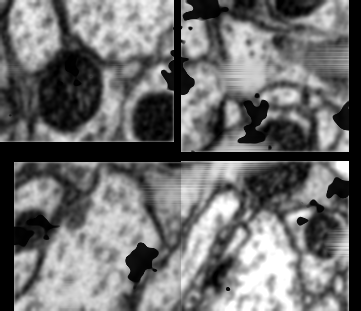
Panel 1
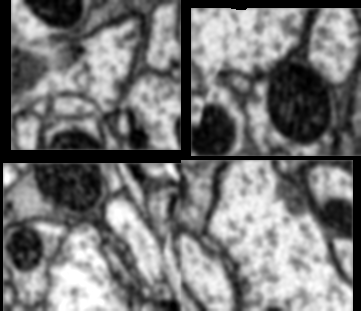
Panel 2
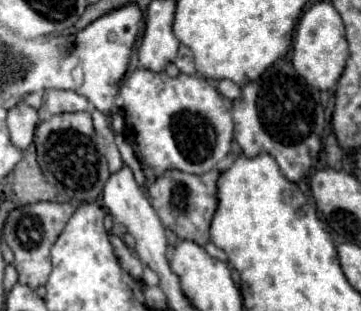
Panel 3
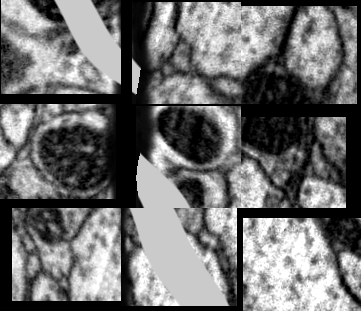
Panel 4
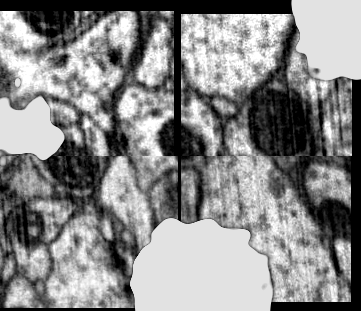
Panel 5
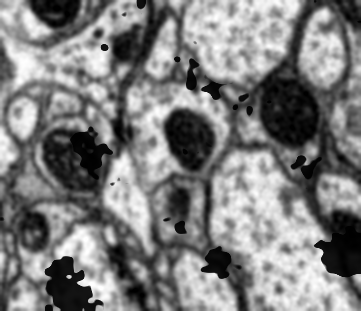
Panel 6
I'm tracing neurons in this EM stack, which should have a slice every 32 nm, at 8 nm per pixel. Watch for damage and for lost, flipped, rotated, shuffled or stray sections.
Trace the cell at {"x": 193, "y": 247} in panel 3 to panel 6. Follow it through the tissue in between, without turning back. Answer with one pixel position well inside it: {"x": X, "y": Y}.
{"x": 206, "y": 296}

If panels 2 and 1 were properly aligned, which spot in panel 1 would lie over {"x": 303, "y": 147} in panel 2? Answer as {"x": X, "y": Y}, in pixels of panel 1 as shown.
{"x": 64, "y": 137}

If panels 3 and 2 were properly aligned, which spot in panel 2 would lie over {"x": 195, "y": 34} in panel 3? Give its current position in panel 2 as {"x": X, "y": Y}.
{"x": 200, "y": 52}

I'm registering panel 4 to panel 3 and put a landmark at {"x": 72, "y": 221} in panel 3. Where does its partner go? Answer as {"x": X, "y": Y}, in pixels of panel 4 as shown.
{"x": 89, "y": 216}

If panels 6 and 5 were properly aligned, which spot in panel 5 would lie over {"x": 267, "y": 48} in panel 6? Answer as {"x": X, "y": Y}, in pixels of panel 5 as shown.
{"x": 257, "y": 62}

